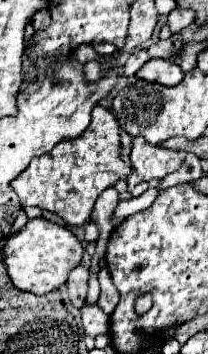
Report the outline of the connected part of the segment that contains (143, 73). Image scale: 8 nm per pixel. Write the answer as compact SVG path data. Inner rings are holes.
M154 58L154 60L148 60L138 70L136 76L142 80L148 80L148 82L158 82L164 86L176 86L184 78L184 72L180 70L180 66L174 66L174 62L170 62L170 60Z

